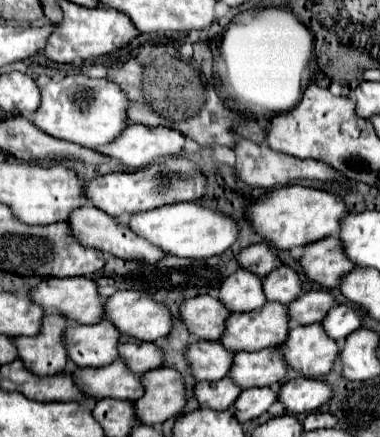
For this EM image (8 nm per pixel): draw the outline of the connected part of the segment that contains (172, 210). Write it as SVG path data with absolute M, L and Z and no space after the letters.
M172 203L166 207L156 207L156 211L142 211L142 213L128 215L128 223L126 217L118 221L128 225L136 235L154 243L166 255L190 257L190 259L206 259L206 257L220 255L238 237L236 223L230 217L196 203Z

